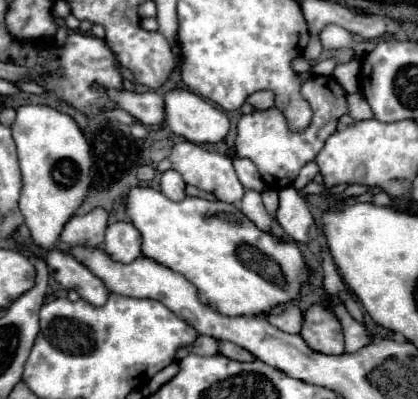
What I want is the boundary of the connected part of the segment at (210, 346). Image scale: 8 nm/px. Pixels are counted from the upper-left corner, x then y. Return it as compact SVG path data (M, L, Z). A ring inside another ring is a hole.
M197 336L197 340L191 344L191 346L181 346L175 354L175 360L181 360L185 358L185 354L199 354L199 356L213 356L219 352L219 346L217 346L217 340L211 338L211 336Z

